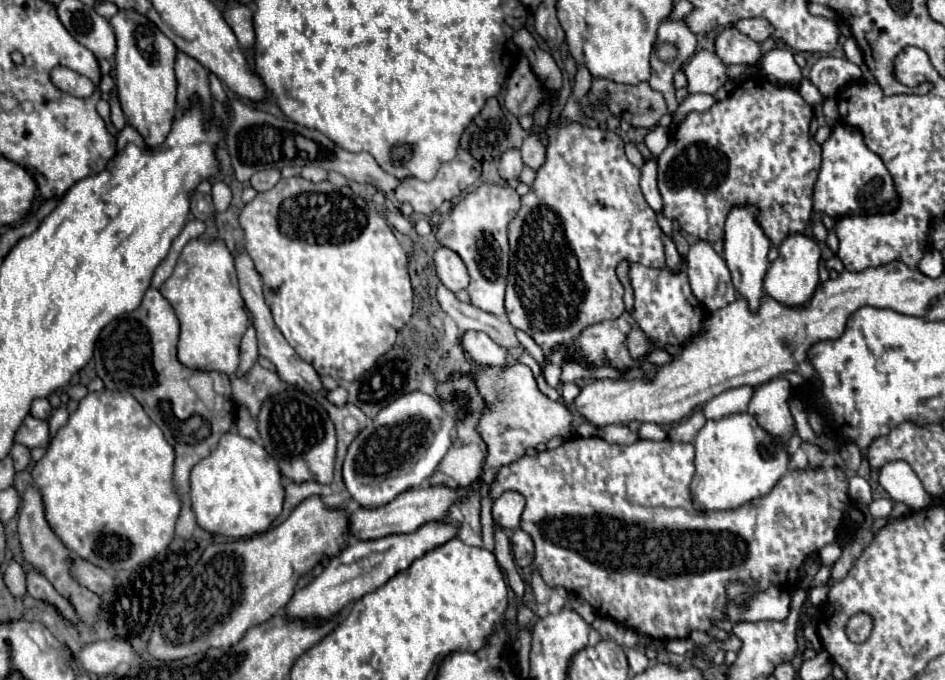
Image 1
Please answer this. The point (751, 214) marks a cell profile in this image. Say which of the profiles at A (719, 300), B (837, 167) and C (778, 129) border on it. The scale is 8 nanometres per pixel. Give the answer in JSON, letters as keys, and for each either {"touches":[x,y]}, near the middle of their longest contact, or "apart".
{"A":{"touches":[729,273]},"B":"apart","C":{"touches":[757,219]}}

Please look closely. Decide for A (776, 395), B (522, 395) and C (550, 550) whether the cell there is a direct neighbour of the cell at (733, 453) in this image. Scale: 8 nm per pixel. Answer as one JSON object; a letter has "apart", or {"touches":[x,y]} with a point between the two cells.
{"A":{"touches":[765,430]},"B":"apart","C":{"touches":[743,504]}}

